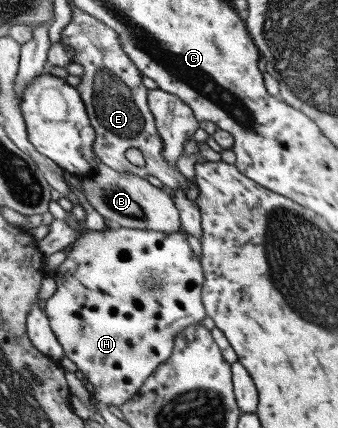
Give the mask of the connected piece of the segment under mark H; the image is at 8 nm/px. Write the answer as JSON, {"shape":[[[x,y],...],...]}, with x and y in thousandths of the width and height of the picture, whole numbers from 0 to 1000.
{"shape":[[[358,528],[308,540],[254,535],[210,565],[189,610],[151,636],[166,675],[133,701],[130,729],[192,834],[246,871],[272,939],[352,953],[388,932],[453,864],[503,832],[521,783],[609,738],[592,701],[592,603],[571,593],[547,554],[541,540],[476,544]]]}

